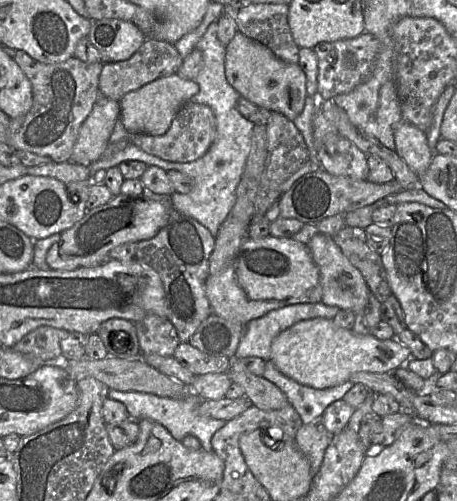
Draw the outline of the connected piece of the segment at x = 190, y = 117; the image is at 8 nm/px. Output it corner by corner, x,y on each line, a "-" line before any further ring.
190,100
180,108
166,133
162,135
129,134
129,136
131,136
131,142
134,145
150,155
170,162
187,163
201,158
212,145
216,134
217,123
212,109
207,105
195,103

